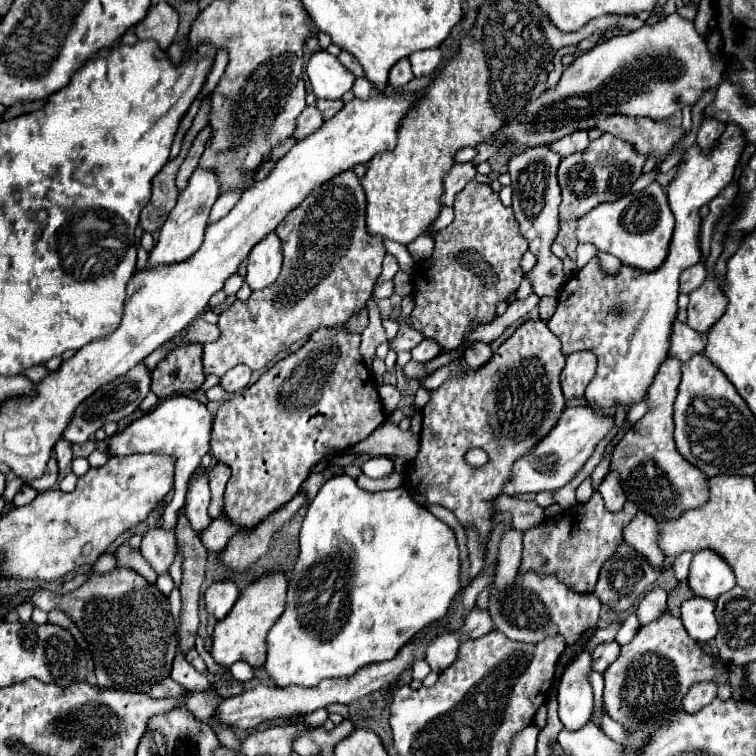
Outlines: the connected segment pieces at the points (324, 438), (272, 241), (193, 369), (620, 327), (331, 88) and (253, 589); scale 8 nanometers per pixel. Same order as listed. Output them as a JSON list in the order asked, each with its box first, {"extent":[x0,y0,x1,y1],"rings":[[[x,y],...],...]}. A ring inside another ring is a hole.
[{"extent":[211,326,387,528],"rings":[[[343,326],[317,330],[297,352],[279,360],[255,384],[233,394],[221,404],[213,422],[211,452],[219,462],[225,462],[231,468],[223,512],[235,524],[243,528],[257,526],[299,492],[299,486],[309,476],[311,466],[319,462],[325,452],[355,446],[385,422],[387,416],[381,406],[375,378],[363,364],[359,342],[361,336],[347,332]]]},{"extent":[245,232,283,290],"rings":[[[269,232],[249,254],[247,264],[247,276],[245,282],[249,282],[251,290],[261,290],[271,286],[281,270],[283,252],[281,252],[281,240],[277,232]]]},{"extent":[151,344,205,400],"rings":[[[187,344],[169,352],[167,358],[157,364],[153,370],[151,392],[163,400],[175,394],[199,390],[203,380],[205,372],[201,362],[201,346]]]},{"extent":[547,124,745,418],"rings":[[[727,124],[725,132],[721,134],[721,138],[717,140],[717,144],[713,146],[713,150],[703,152],[697,144],[693,144],[691,148],[687,148],[679,170],[675,174],[675,178],[669,182],[667,186],[667,196],[669,196],[669,206],[675,214],[675,232],[673,232],[673,240],[671,240],[671,248],[669,248],[669,256],[665,260],[665,264],[659,270],[653,272],[643,272],[643,270],[635,270],[629,266],[623,266],[621,272],[617,276],[607,276],[601,266],[597,264],[597,260],[591,260],[583,270],[579,270],[559,292],[559,306],[555,310],[555,314],[551,316],[551,320],[547,322],[551,332],[561,340],[563,344],[563,354],[571,354],[577,350],[589,350],[597,356],[597,372],[591,380],[591,384],[585,390],[585,400],[587,406],[593,408],[595,412],[603,412],[605,416],[615,418],[617,412],[617,404],[621,404],[623,408],[635,406],[637,402],[641,402],[647,394],[649,384],[653,382],[655,374],[657,374],[657,366],[661,366],[661,362],[667,358],[669,354],[669,338],[671,338],[671,326],[673,320],[677,316],[677,296],[679,296],[679,276],[685,268],[701,262],[701,250],[699,250],[699,208],[703,204],[709,204],[723,188],[725,184],[731,182],[735,166],[745,150],[745,134],[741,128],[737,128],[737,124]]]},{"extent":[307,50,355,100],"rings":[[[319,50],[311,56],[307,64],[307,76],[313,86],[313,94],[325,100],[339,100],[345,92],[353,88],[355,74],[349,72],[337,56]]]},{"extent":[211,570,287,668],"rings":[[[269,570],[251,584],[247,584],[241,590],[233,610],[229,610],[229,614],[215,626],[211,646],[213,660],[227,668],[237,660],[245,660],[253,668],[261,668],[265,662],[265,638],[271,626],[279,620],[279,616],[285,610],[285,594],[287,594],[287,578],[281,570]]]}]

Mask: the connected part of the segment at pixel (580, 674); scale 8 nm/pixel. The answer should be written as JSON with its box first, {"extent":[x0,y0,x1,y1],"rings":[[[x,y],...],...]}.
{"extent":[559,652,593,730],"rings":[[[581,652],[577,660],[573,660],[563,678],[561,678],[561,684],[559,684],[559,718],[563,722],[563,726],[567,730],[577,730],[581,726],[585,726],[589,720],[591,720],[591,714],[593,714],[593,690],[591,690],[591,684],[587,680],[587,674],[591,670],[591,654],[589,652]]]}

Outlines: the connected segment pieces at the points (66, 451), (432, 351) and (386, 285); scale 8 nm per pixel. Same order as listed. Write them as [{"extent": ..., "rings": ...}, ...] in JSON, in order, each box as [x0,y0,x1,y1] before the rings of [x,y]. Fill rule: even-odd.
[{"extent":[55,438,71,474],"rings":[[[61,438],[55,444],[55,456],[59,460],[59,468],[61,468],[61,474],[63,474],[63,470],[71,464],[71,444],[65,442],[65,438]]]},{"extent":[411,340,441,364],"rings":[[[423,340],[419,346],[415,346],[415,348],[411,350],[413,360],[415,360],[415,362],[421,362],[421,364],[433,360],[439,352],[441,352],[441,348],[439,348],[439,344],[433,342],[433,340]]]},{"extent":[371,280,393,302],"rings":[[[393,280],[379,282],[379,284],[375,286],[375,290],[373,290],[371,300],[373,300],[373,302],[377,302],[377,300],[381,300],[381,298],[389,298],[391,294],[393,294]]]}]

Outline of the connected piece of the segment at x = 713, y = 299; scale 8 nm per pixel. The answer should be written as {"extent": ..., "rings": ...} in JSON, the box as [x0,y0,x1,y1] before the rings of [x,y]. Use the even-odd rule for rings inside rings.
{"extent":[687,276,727,336],"rings":[[[707,276],[705,284],[691,294],[687,306],[687,326],[691,326],[701,336],[709,332],[713,322],[717,322],[717,318],[721,318],[727,308],[725,294],[717,286],[717,280]]]}

